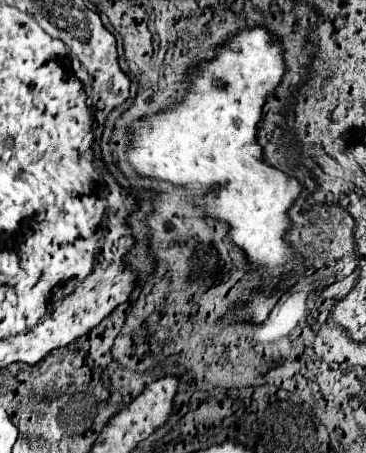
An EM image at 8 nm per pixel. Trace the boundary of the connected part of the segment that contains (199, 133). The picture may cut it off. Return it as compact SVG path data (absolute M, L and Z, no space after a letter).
M250 28L236 34L228 46L218 48L216 58L196 70L192 88L180 104L168 106L164 112L134 122L134 132L128 144L128 156L132 166L150 180L166 180L186 188L208 188L206 210L212 218L230 224L230 238L246 252L250 262L264 264L266 268L278 268L286 264L294 250L284 242L284 234L290 228L288 208L296 200L298 182L262 160L262 150L256 144L256 124L262 116L266 98L274 92L284 76L282 44L264 28Z

